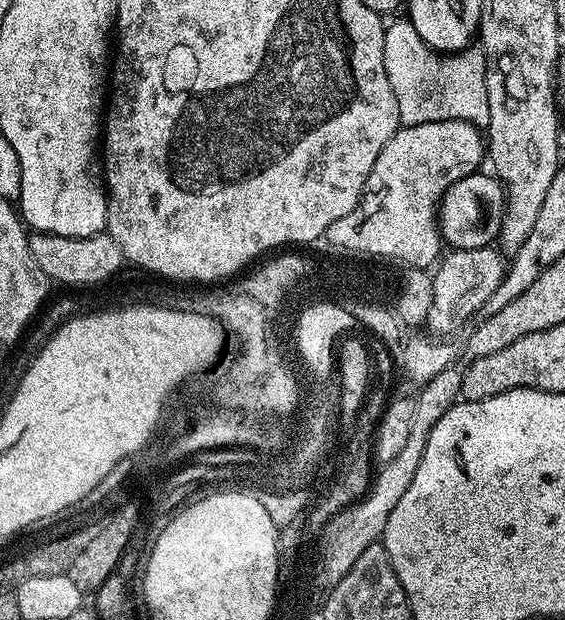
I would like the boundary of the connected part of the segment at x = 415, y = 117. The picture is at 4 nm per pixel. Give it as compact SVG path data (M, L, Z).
M409 20L395 22L386 27L383 32L385 40L385 76L389 76L389 88L393 88L393 96L397 96L399 120L404 126L416 126L426 122L440 122L456 118L465 120L474 126L485 128L489 124L489 92L485 88L487 61L482 49L472 44L466 50L452 53L450 56L440 56L417 36L417 28Z

